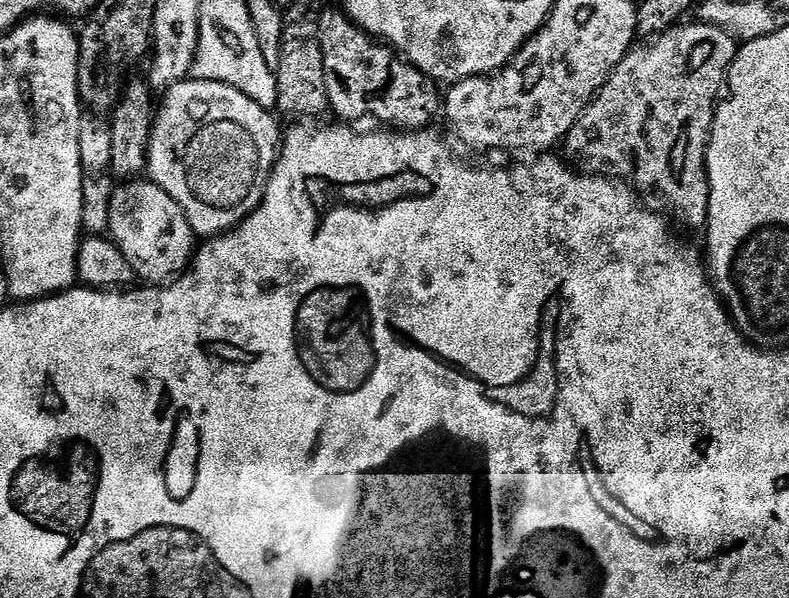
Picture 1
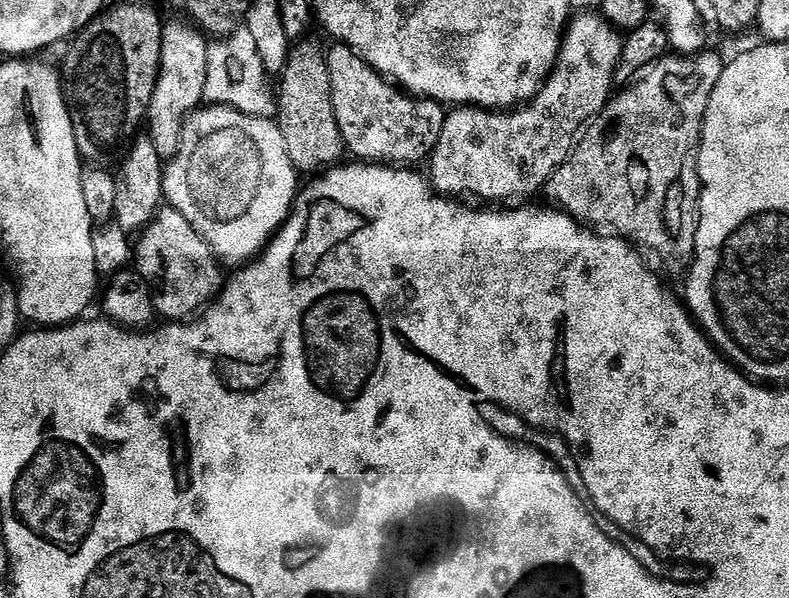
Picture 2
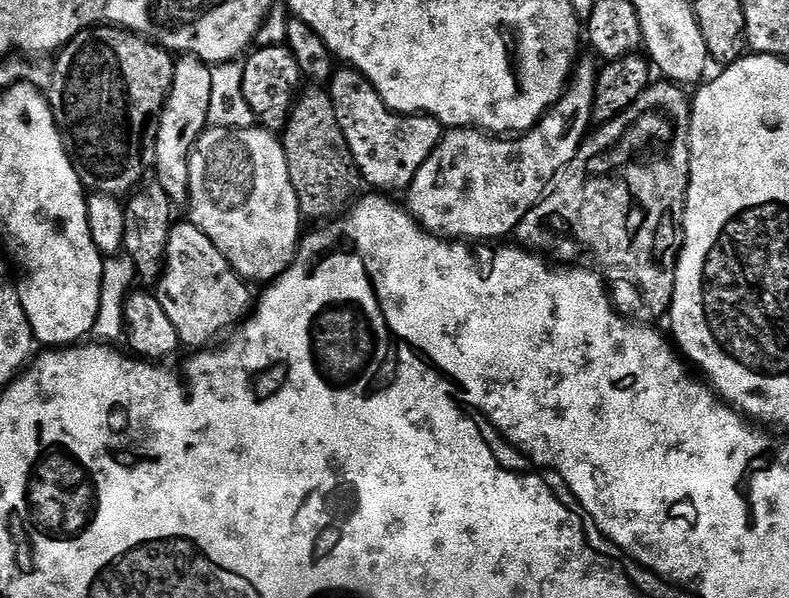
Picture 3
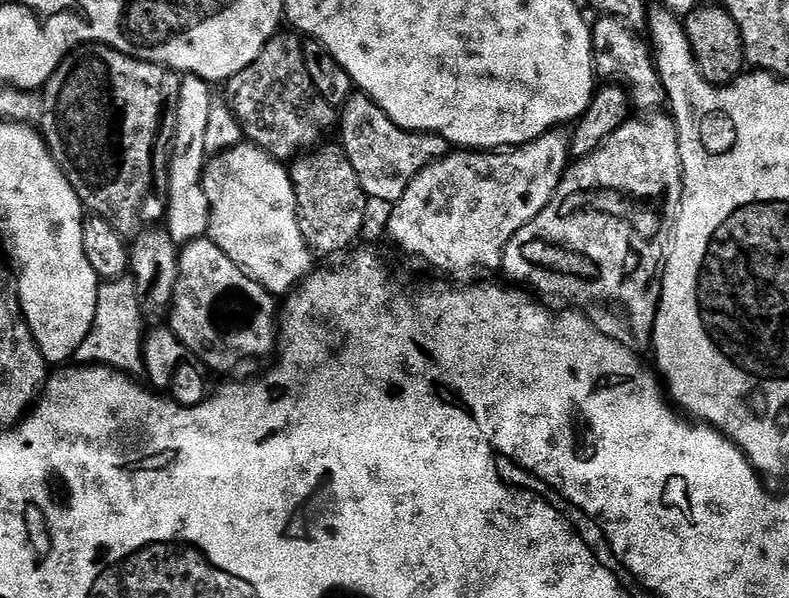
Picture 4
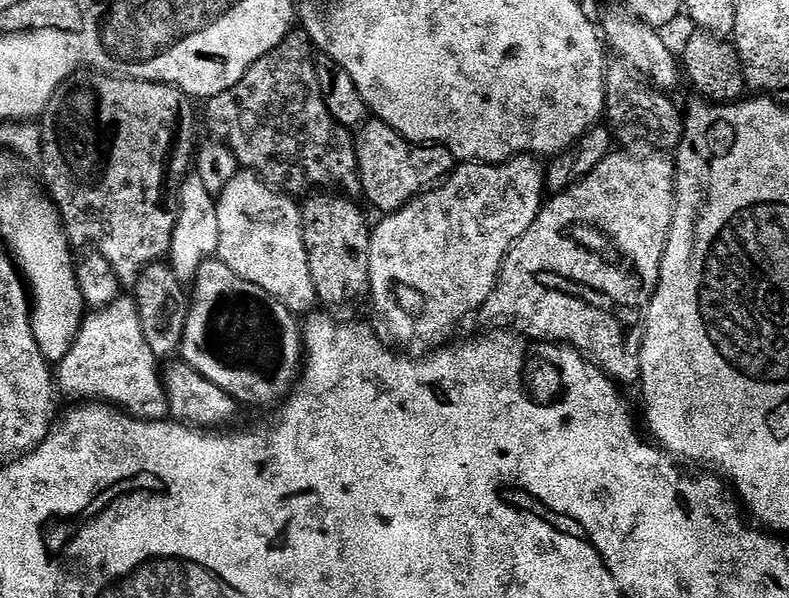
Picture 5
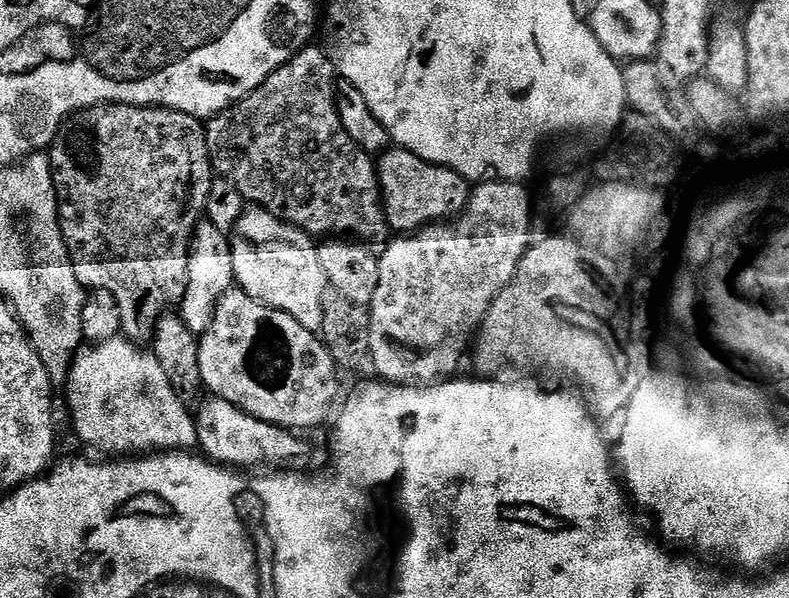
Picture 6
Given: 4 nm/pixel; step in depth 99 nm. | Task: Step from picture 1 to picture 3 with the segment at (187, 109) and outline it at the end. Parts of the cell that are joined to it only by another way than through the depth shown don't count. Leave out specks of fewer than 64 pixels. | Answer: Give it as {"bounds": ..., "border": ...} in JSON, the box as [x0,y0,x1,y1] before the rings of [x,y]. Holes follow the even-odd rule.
{"bounds":[187,126,302,281],"border":[[[209,126],[205,128],[204,133],[200,135],[194,150],[190,154],[190,186],[188,187],[187,207],[192,208],[191,223],[196,224],[198,230],[202,230],[202,234],[206,234],[206,238],[210,238],[210,242],[214,242],[216,249],[224,255],[226,262],[230,262],[230,266],[236,271],[237,276],[243,276],[245,281],[274,281],[296,259],[296,250],[302,239],[302,231],[300,232],[300,223],[302,223],[300,203],[298,202],[298,194],[294,194],[294,186],[290,182],[290,170],[286,166],[284,145],[281,137],[275,131],[263,126],[255,128],[214,128]]]}

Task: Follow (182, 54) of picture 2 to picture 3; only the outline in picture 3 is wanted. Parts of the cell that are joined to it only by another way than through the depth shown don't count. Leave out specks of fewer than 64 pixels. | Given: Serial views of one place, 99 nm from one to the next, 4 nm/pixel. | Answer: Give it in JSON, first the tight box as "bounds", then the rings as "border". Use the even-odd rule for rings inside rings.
{"bounds":[150,55,212,206],"border":[[[181,55],[176,60],[174,80],[170,86],[170,94],[164,103],[164,113],[158,126],[156,145],[150,156],[156,159],[155,183],[166,190],[173,205],[184,206],[188,202],[190,186],[190,154],[198,142],[198,138],[209,127],[210,94],[212,93],[212,68],[203,64],[198,58]]]}

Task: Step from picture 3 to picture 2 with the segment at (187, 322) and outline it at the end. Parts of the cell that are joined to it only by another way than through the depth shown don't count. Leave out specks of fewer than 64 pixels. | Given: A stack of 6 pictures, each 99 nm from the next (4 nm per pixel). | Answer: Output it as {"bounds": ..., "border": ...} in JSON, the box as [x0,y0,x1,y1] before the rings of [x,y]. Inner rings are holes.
{"bounds":[134,207,222,322],"border":[[[161,207],[138,239],[134,244],[134,268],[152,287],[152,306],[159,315],[161,312],[170,322],[183,322],[216,299],[222,287],[221,261],[178,209]]]}

